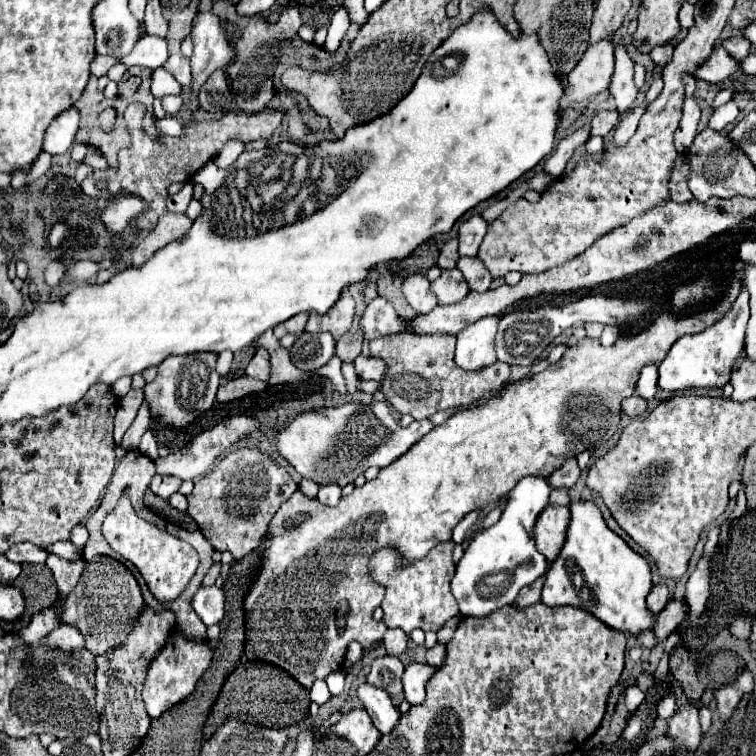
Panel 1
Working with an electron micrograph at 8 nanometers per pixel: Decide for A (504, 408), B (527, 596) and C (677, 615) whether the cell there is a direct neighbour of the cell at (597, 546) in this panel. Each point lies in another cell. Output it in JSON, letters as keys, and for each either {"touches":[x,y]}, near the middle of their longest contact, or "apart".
{"A":"apart","B":{"touches":[542,587]},"C":{"touches":[655,622]}}

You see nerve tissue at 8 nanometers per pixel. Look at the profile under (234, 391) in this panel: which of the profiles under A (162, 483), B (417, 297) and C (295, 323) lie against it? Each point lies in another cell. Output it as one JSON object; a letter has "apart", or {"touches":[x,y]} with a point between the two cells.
{"A":"apart","B":"apart","C":"apart"}

